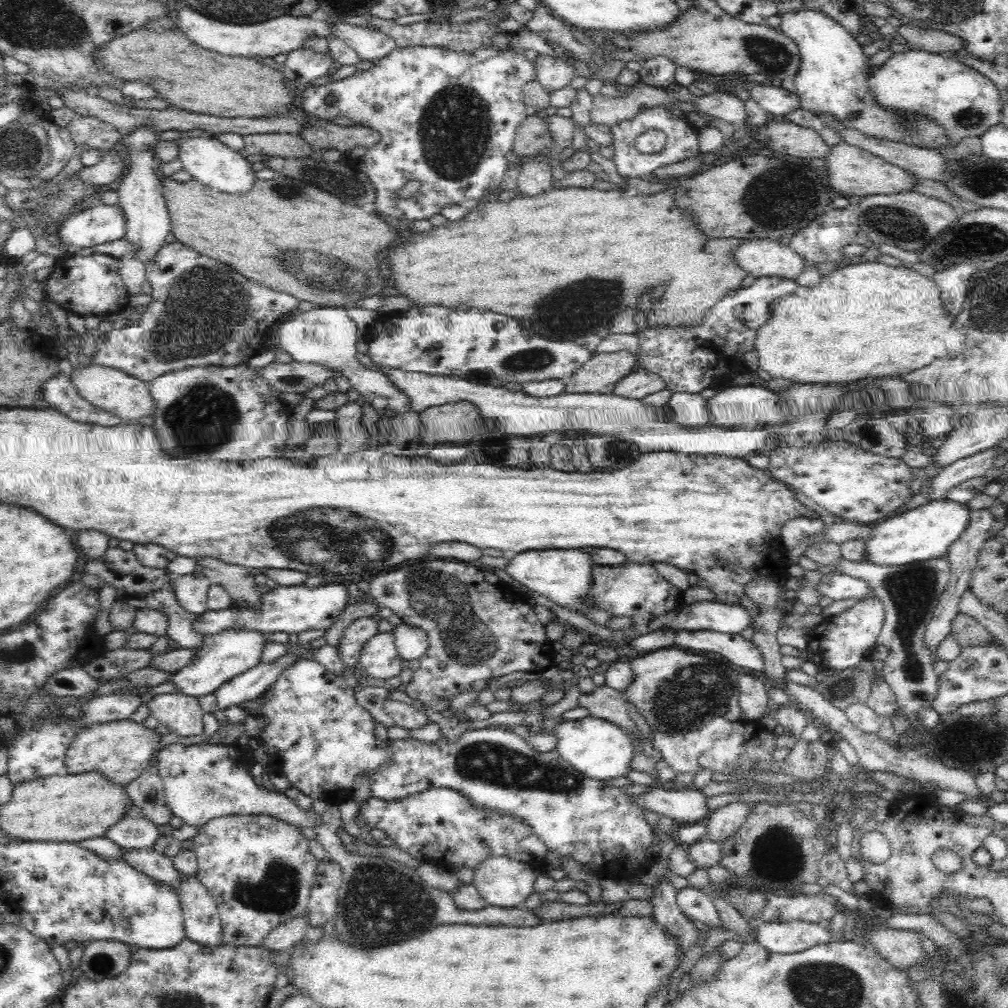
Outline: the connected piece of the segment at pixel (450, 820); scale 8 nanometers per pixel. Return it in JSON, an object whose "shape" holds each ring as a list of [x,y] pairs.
{"shape":[[[433,788],[422,792],[409,794],[400,800],[382,800],[374,797],[368,798],[359,807],[359,814],[363,822],[370,828],[378,828],[385,832],[394,844],[408,852],[410,858],[418,862],[433,862],[436,867],[449,868],[457,871],[458,868],[476,868],[488,856],[509,856],[514,860],[529,864],[537,869],[543,869],[543,858],[547,846],[532,832],[532,829],[515,816],[500,816],[496,810],[485,810],[471,803],[469,798],[462,796],[451,788]]]}

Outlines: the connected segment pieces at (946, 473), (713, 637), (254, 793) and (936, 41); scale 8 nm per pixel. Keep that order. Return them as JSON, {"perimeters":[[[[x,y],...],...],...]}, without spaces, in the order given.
{"perimeters":[[[[998,446],[994,448],[989,448],[976,454],[960,458],[960,460],[956,460],[956,462],[952,462],[944,468],[940,468],[938,474],[933,476],[931,480],[931,485],[929,486],[929,491],[924,494],[926,497],[931,498],[933,500],[938,499],[946,499],[947,492],[955,487],[957,484],[962,484],[962,482],[970,480],[970,478],[982,477],[990,468],[992,468],[992,464],[994,464],[994,458],[998,456],[999,452],[1004,449],[998,450]]],[[[680,630],[676,631],[674,643],[679,647],[682,647],[682,650],[688,650],[689,652],[704,651],[722,655],[722,657],[724,657],[726,661],[729,661],[735,668],[747,670],[756,676],[764,677],[764,659],[762,659],[762,656],[760,655],[758,647],[756,647],[754,642],[746,641],[741,635],[725,634],[708,630]]],[[[173,743],[166,746],[158,752],[157,768],[159,776],[163,782],[163,791],[165,794],[166,804],[171,810],[171,814],[178,816],[188,826],[201,827],[209,820],[221,816],[244,816],[246,814],[262,814],[271,816],[276,820],[283,820],[294,826],[304,826],[304,828],[312,828],[318,826],[322,822],[321,816],[314,813],[314,809],[304,810],[285,793],[267,794],[264,789],[254,783],[253,776],[247,770],[251,761],[246,749],[239,749],[235,744],[210,744],[201,743],[195,745],[182,745]]],[[[901,25],[896,27],[897,34],[905,40],[909,50],[925,50],[932,54],[950,54],[954,51],[964,49],[965,42],[947,32],[920,28],[918,26]]]]}

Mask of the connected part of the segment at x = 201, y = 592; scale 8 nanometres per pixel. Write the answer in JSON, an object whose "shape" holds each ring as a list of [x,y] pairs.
{"shape":[[[204,575],[172,576],[171,587],[177,603],[186,612],[194,615],[201,615],[209,608],[207,607],[207,592],[210,581]]]}

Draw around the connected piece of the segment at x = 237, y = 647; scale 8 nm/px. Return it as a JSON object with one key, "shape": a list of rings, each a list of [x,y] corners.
{"shape":[[[229,629],[215,636],[206,636],[204,646],[198,649],[194,658],[167,681],[172,682],[178,693],[185,696],[198,699],[200,696],[213,694],[231,678],[260,664],[266,642],[266,636],[262,633],[248,629]]]}

